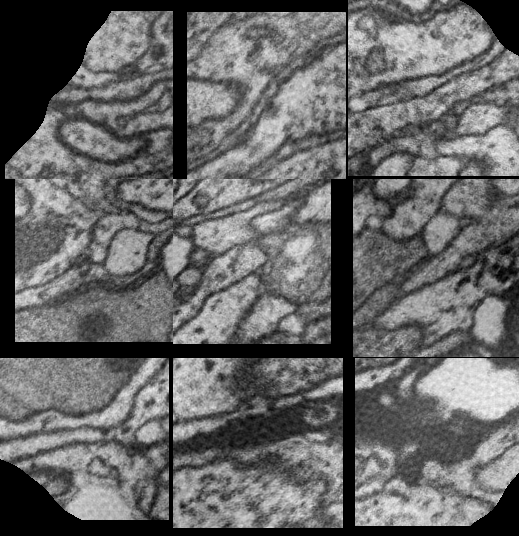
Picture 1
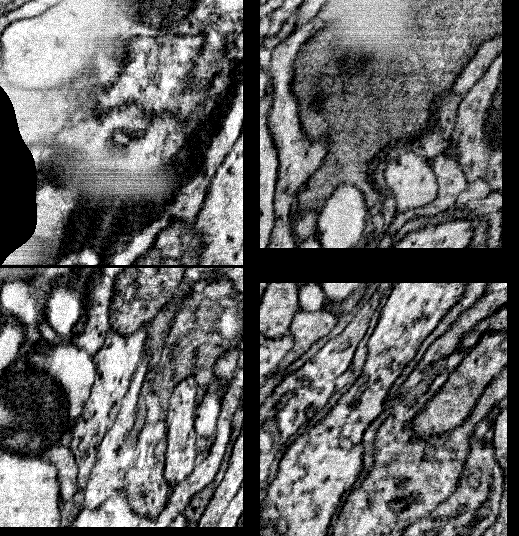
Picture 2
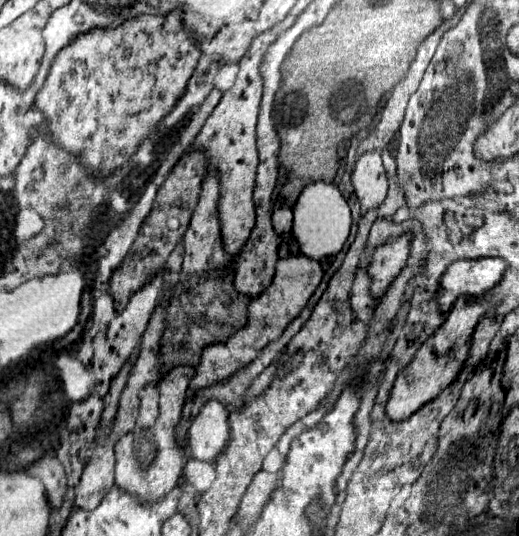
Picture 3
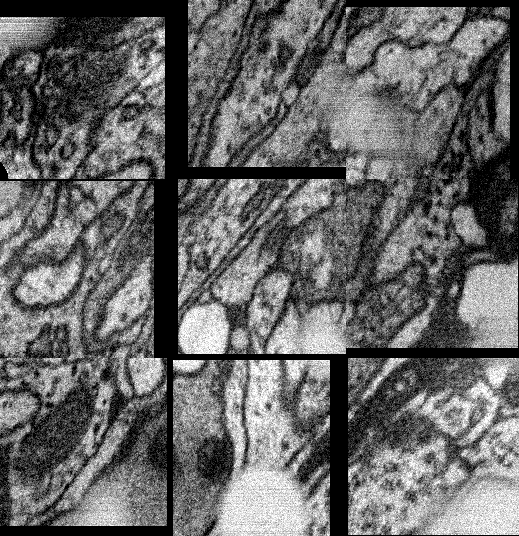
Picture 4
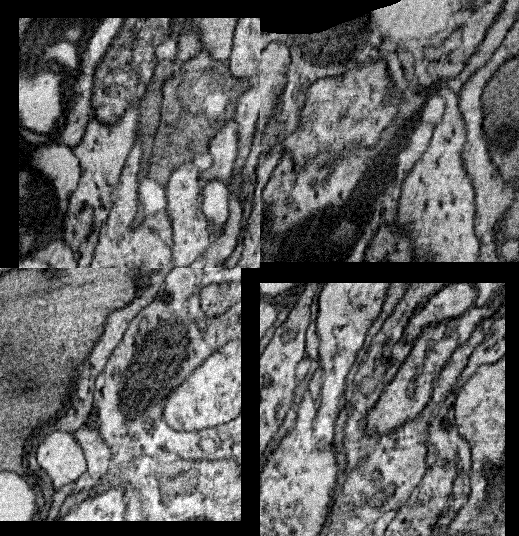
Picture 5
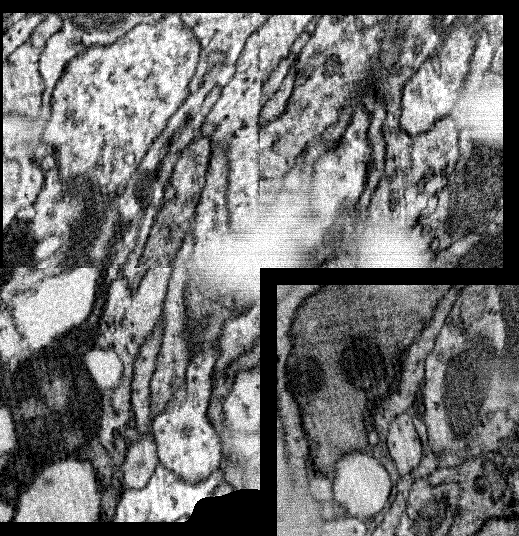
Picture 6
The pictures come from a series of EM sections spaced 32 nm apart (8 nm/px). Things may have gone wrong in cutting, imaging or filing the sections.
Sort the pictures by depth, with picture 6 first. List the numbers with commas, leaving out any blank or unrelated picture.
6, 3, 4, 1, 5, 2

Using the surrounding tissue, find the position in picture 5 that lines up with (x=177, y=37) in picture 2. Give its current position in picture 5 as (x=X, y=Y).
(x=358, y=72)

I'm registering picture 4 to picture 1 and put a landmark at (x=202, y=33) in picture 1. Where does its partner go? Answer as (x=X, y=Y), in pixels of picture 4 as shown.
(x=75, y=132)

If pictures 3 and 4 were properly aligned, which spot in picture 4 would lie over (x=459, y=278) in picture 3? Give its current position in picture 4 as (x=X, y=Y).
(x=66, y=280)

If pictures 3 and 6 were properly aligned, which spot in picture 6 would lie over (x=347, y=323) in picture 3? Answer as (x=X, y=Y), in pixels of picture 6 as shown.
(x=353, y=29)

